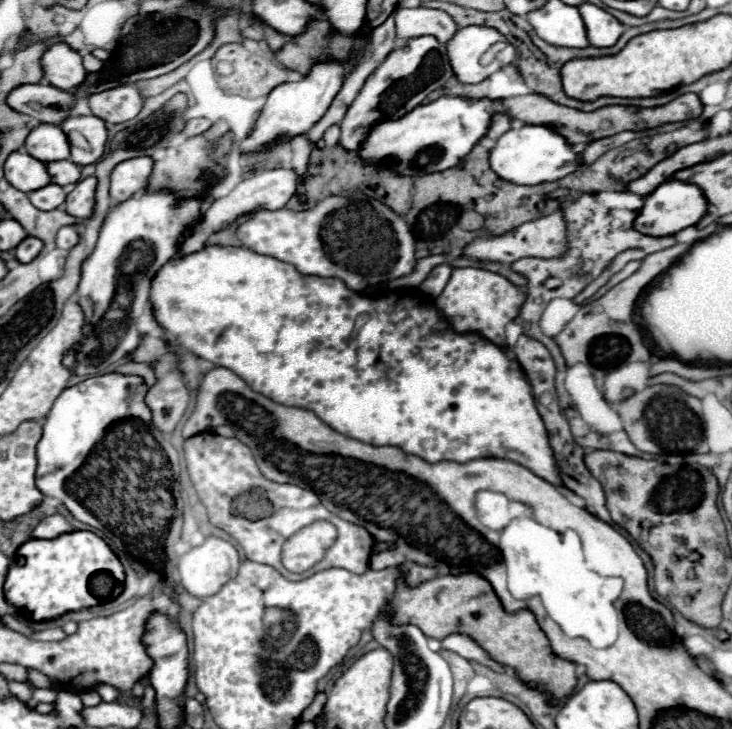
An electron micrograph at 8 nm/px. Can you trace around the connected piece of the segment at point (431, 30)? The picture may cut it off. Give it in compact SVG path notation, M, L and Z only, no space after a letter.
M398 9L396 11L396 35L402 39L432 35L440 43L448 43L458 31L454 19L438 9Z

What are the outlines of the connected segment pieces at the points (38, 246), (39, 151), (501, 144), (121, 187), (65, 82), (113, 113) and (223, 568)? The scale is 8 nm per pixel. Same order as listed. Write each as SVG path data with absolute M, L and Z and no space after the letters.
M26 237L18 247L16 247L16 259L20 263L30 263L32 259L36 259L42 251L44 243L38 237Z
M46 123L38 125L26 137L24 147L34 159L38 159L42 163L62 161L62 159L70 157L68 139L58 125L46 125Z
M514 121L510 131L506 131L506 135L502 135L490 151L490 169L498 177L504 175L510 183L516 185L552 183L574 173L578 167L580 157L572 153L566 139L544 125L526 125L521 121Z
M134 157L118 163L110 177L110 197L126 201L138 191L144 191L150 183L154 161L150 157Z
M66 43L52 45L42 57L42 67L50 85L64 91L78 91L88 75L82 65L82 57Z
M118 85L114 89L88 97L90 111L106 123L126 123L142 109L142 97L134 85Z
M208 537L204 545L194 547L192 551L188 551L186 555L182 555L178 559L178 573L180 573L180 583L182 587L198 599L206 599L214 593L218 593L222 589L222 585L226 585L230 579L234 579L234 575L238 573L240 567L240 557L238 551L224 539L218 537Z

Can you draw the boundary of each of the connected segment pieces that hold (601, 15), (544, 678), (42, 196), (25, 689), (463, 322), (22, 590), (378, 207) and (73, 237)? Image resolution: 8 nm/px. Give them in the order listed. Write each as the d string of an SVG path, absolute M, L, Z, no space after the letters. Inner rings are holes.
M584 3L582 7L578 7L582 21L586 25L586 35L592 47L612 47L616 45L616 41L620 39L620 35L624 33L624 25L612 17L608 11L592 5L592 3Z
M464 573L460 577L444 575L430 579L414 589L406 587L398 579L398 589L388 607L388 619L392 625L416 625L426 637L442 641L452 633L472 637L494 661L504 667L512 667L522 683L546 693L548 703L556 705L566 699L576 687L576 665L552 653L546 635L542 635L534 615L528 609L518 613L506 613L500 599L494 595L490 583L474 573ZM484 603L484 605L472 605Z
M46 185L42 189L36 189L32 193L28 193L32 205L40 211L54 211L58 209L64 201L66 201L66 191L60 187L60 185Z
M10 683L10 693L16 697L16 699L20 699L20 701L30 701L30 697L32 697L32 687L28 685L28 683Z
M454 267L450 281L444 287L444 293L440 293L440 297L436 299L436 307L458 333L474 331L490 339L494 345L502 347L504 327L518 317L524 301L526 293L498 273L474 267Z
M72 531L58 535L54 539L30 539L18 551L8 569L4 595L6 601L18 609L18 613L30 621L50 621L58 619L64 613L78 611L84 607L94 607L114 599L122 591L124 569L112 549L92 531Z
M364 195L362 197L326 197L314 209L300 211L300 213L294 213L288 209L258 211L250 215L250 219L238 227L238 237L244 243L244 247L260 255L270 255L280 261L292 263L304 275L338 277L354 291L362 291L368 285L404 277L416 265L414 237L408 225L398 215L394 215L394 211L390 211L384 203Z
M62 227L56 237L56 247L62 251L70 251L78 243L78 231L74 227Z

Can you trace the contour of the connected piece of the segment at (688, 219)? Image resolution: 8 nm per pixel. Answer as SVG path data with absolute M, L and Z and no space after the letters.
M670 179L670 181L664 181L662 185L658 185L656 191L652 191L650 195L644 197L644 207L642 207L642 211L638 211L638 215L634 219L634 229L640 231L642 235L650 235L650 237L668 237L690 225L696 225L706 215L706 209L708 209L708 203L706 203L702 191L698 191L698 187Z

